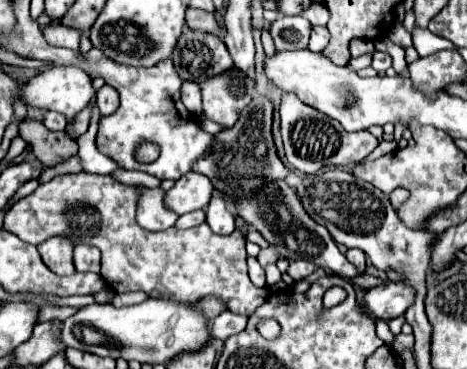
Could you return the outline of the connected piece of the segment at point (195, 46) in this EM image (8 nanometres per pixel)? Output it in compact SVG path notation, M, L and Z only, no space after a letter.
M189 27L183 29L183 35L171 53L171 61L181 79L191 79L195 83L203 83L233 67L233 59L221 37L191 31Z

